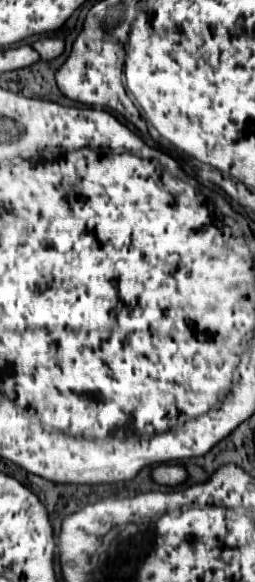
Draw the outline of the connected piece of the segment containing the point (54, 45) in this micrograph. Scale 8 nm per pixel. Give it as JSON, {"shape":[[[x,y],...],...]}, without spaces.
{"shape":[[[42,38],[32,44],[32,48],[40,54],[42,60],[52,60],[64,52],[64,40],[60,38]]]}

